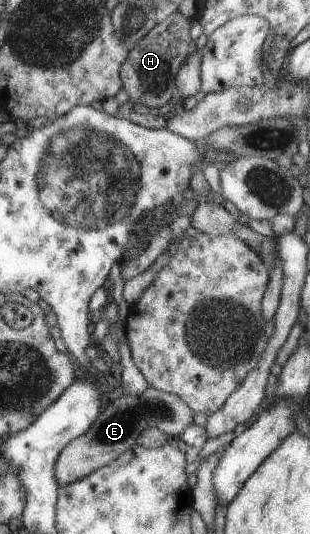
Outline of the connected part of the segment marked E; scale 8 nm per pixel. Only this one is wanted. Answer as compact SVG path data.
M147 386L141 393L123 392L105 409L101 410L87 431L69 441L59 452L54 463L54 478L59 486L79 480L98 467L113 461L126 452L139 437L142 430L153 427L173 440L192 424L194 411L175 394Z

